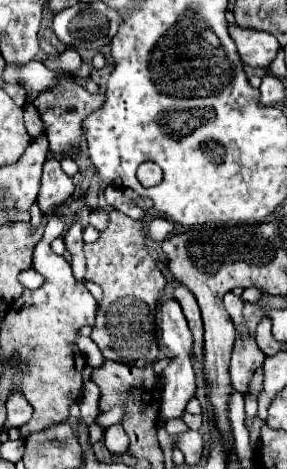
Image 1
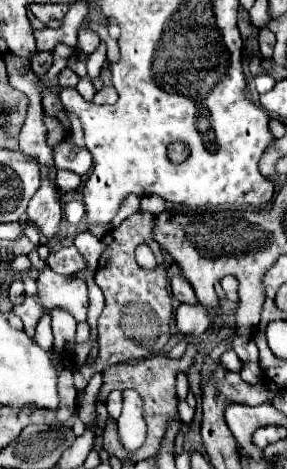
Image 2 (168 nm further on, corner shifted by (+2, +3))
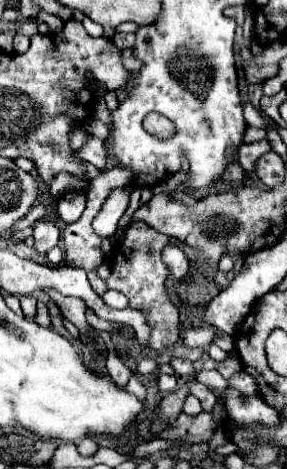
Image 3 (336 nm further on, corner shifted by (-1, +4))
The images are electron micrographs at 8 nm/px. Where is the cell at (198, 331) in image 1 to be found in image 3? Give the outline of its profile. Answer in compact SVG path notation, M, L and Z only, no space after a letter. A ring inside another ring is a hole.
M166 245L164 247L164 253L162 253L162 259L164 259L164 265L170 269L172 277L174 279L184 279L190 271L190 263L188 263L188 257L184 255L184 251L176 245Z

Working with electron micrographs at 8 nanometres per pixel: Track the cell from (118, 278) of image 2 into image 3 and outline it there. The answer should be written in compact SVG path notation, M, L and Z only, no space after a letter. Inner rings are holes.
M144 222L132 225L132 229L126 233L126 239L116 247L116 255L110 257L110 269L112 275L106 281L108 289L116 289L124 293L130 299L130 305L134 309L146 307L150 313L146 315L152 337L150 337L150 347L154 351L166 351L180 339L180 329L178 329L178 309L172 305L170 297L166 295L166 279L168 279L168 269L162 263L162 249L168 243L168 237L154 231L152 227Z

